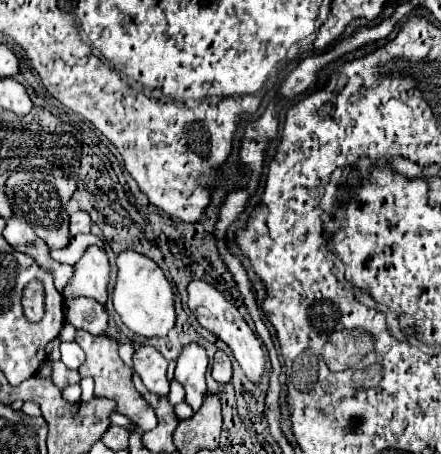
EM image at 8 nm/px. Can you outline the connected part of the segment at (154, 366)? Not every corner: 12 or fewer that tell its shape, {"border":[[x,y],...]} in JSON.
{"border":[[135,342],[133,370],[147,390],[167,396],[167,360]]}

